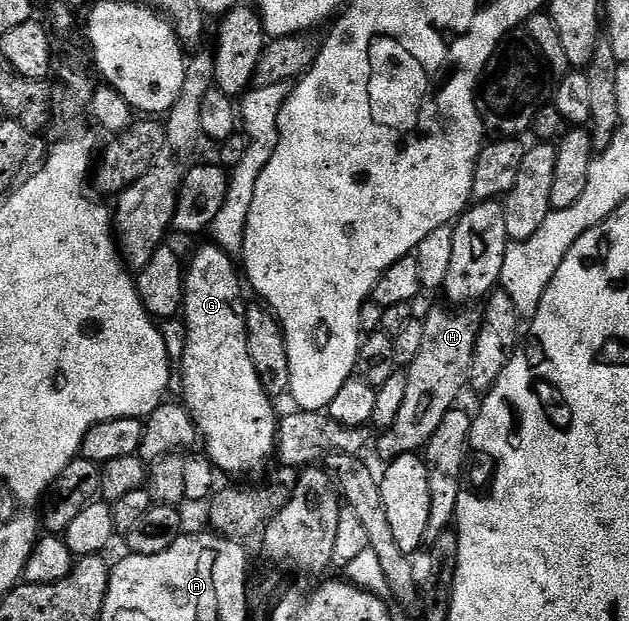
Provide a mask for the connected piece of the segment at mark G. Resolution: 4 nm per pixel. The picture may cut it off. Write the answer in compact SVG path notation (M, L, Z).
M208 244L209 246L201 246L197 250L197 255L193 258L193 263L188 263L187 273L185 276L185 305L183 307L183 321L185 328L185 342L181 354L181 369L179 375L182 378L183 405L188 410L189 415L193 418L194 424L197 426L197 432L200 441L205 442L203 447L204 453L208 455L210 461L218 471L225 474L253 474L256 470L261 470L269 462L269 457L274 457L277 448L277 428L279 425L279 414L273 411L274 399L265 391L265 386L261 382L261 378L255 372L255 364L251 364L251 356L249 355L249 333L247 332L247 305L245 306L245 298L241 295L241 282L243 286L243 278L239 273L239 266L235 263L234 255L222 250L216 244Z

